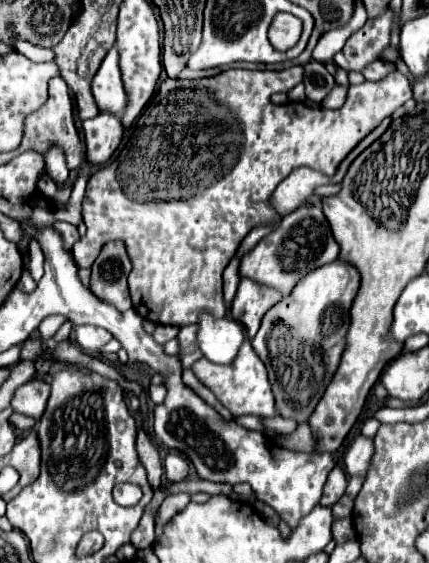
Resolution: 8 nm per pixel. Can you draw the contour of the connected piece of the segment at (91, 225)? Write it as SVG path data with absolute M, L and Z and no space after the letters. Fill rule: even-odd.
M300 65L284 71L228 69L210 79L178 81L178 93L176 79L162 81L158 93L134 121L140 125L134 125L134 131L128 139L132 145L122 149L122 153L128 157L110 161L88 181L86 197L82 201L82 219L88 231L72 247L76 265L79 268L91 268L94 259L98 257L98 249L108 241L120 239L126 243L128 255L132 259L128 288L134 309L140 317L152 323L178 327L194 323L198 309L210 309L216 317L224 317L226 305L222 299L222 271L252 227L278 219L278 213L268 205L276 185L302 165L318 169L324 175L334 175L334 169L338 169L346 153L350 153L350 149L354 149L356 143L368 135L384 117L390 117L398 107L402 107L412 93L408 77L400 71L392 71L382 81L364 81L358 87L350 87L346 103L334 111L308 106L303 101L274 105L270 95L298 85L302 81L302 73L304 69Z

